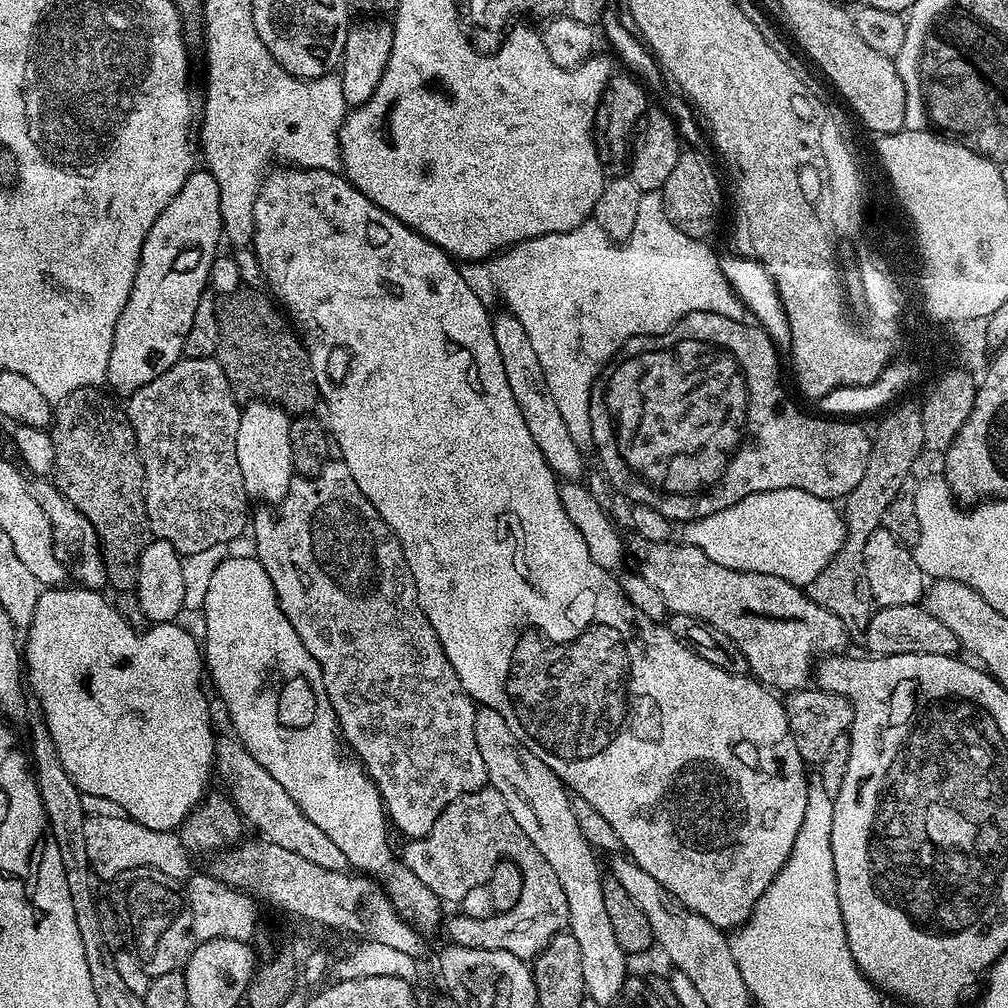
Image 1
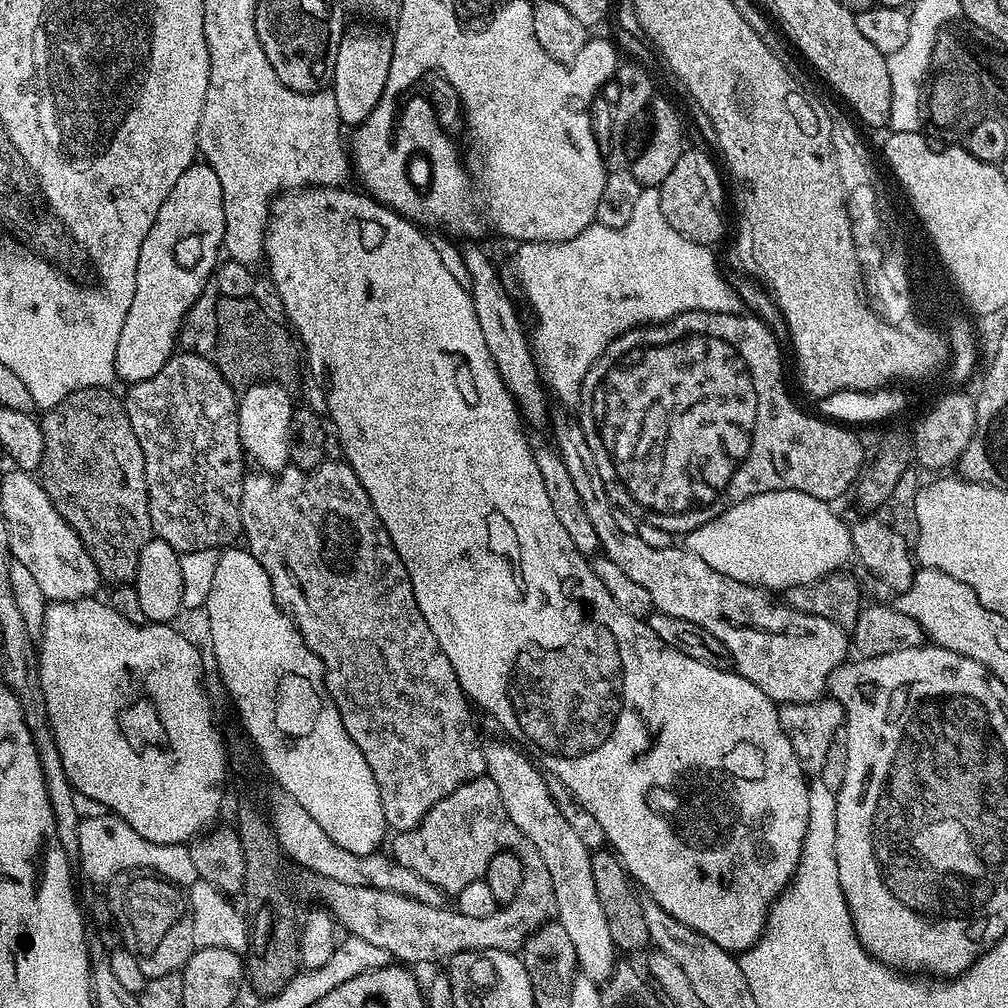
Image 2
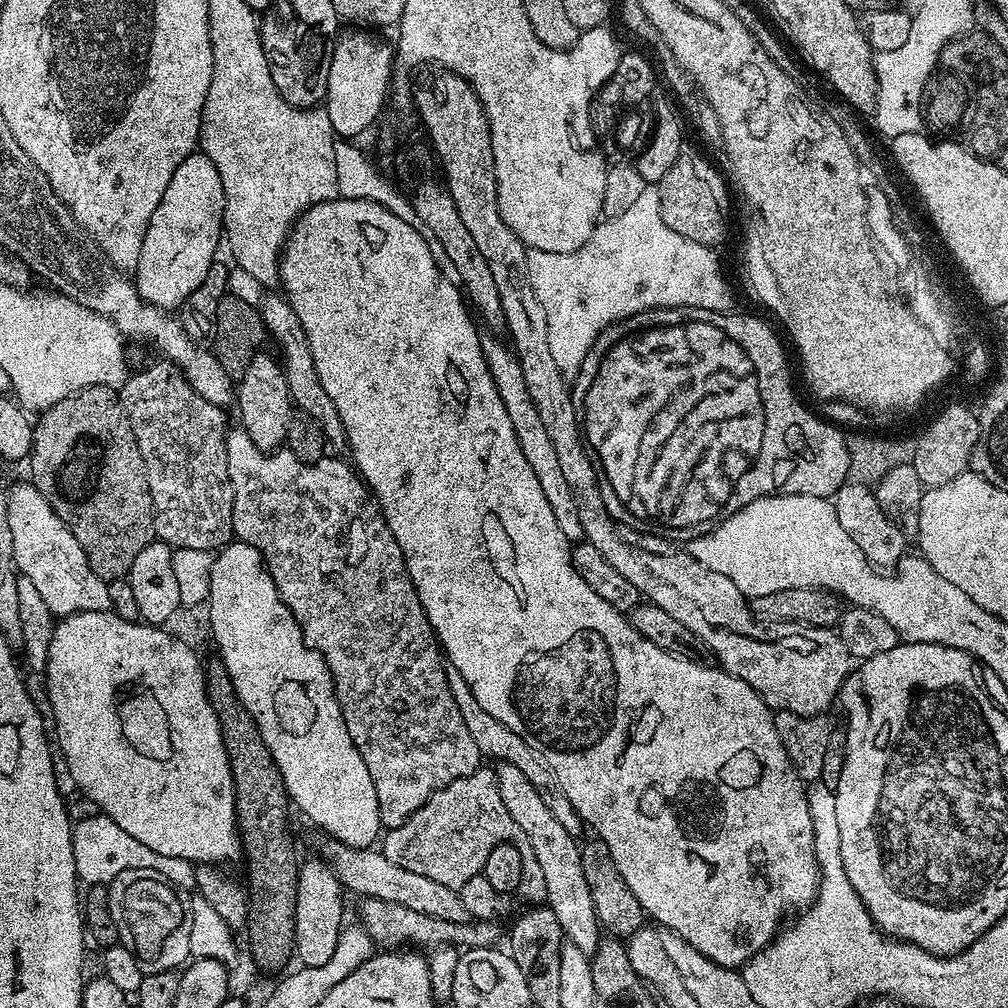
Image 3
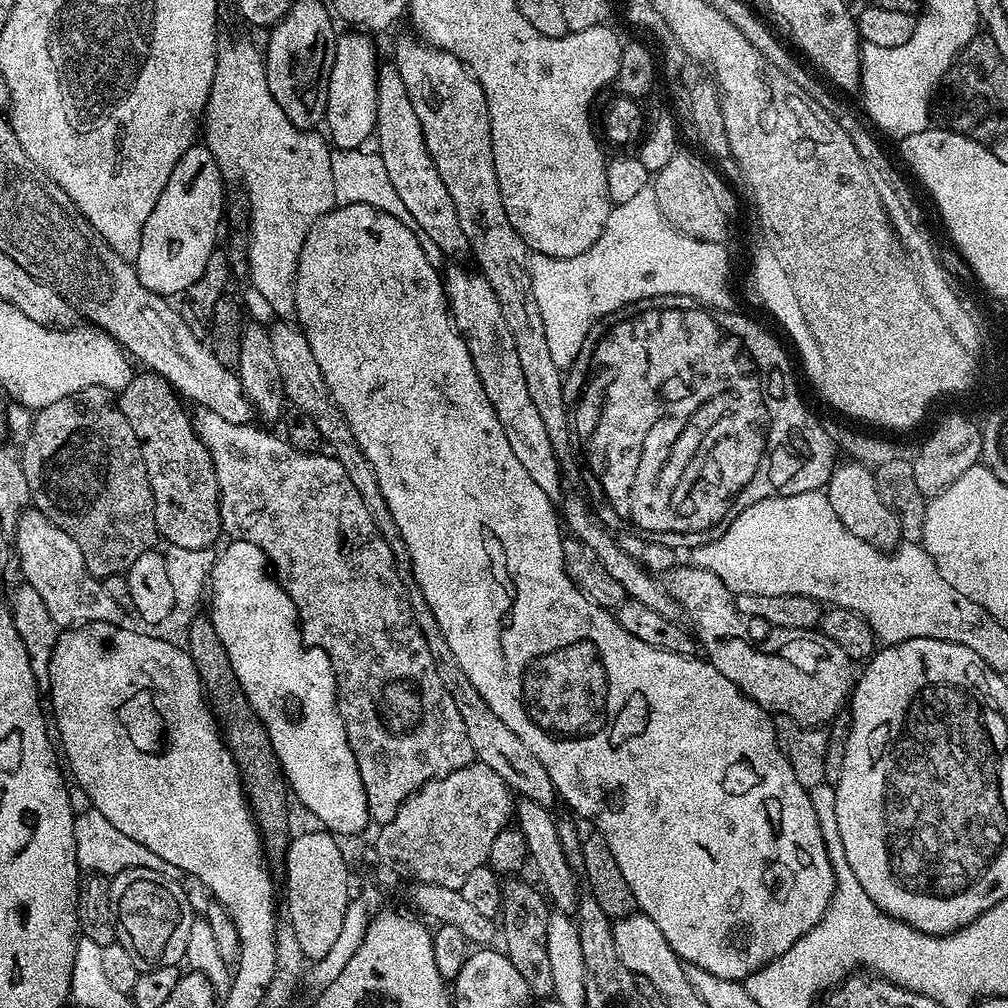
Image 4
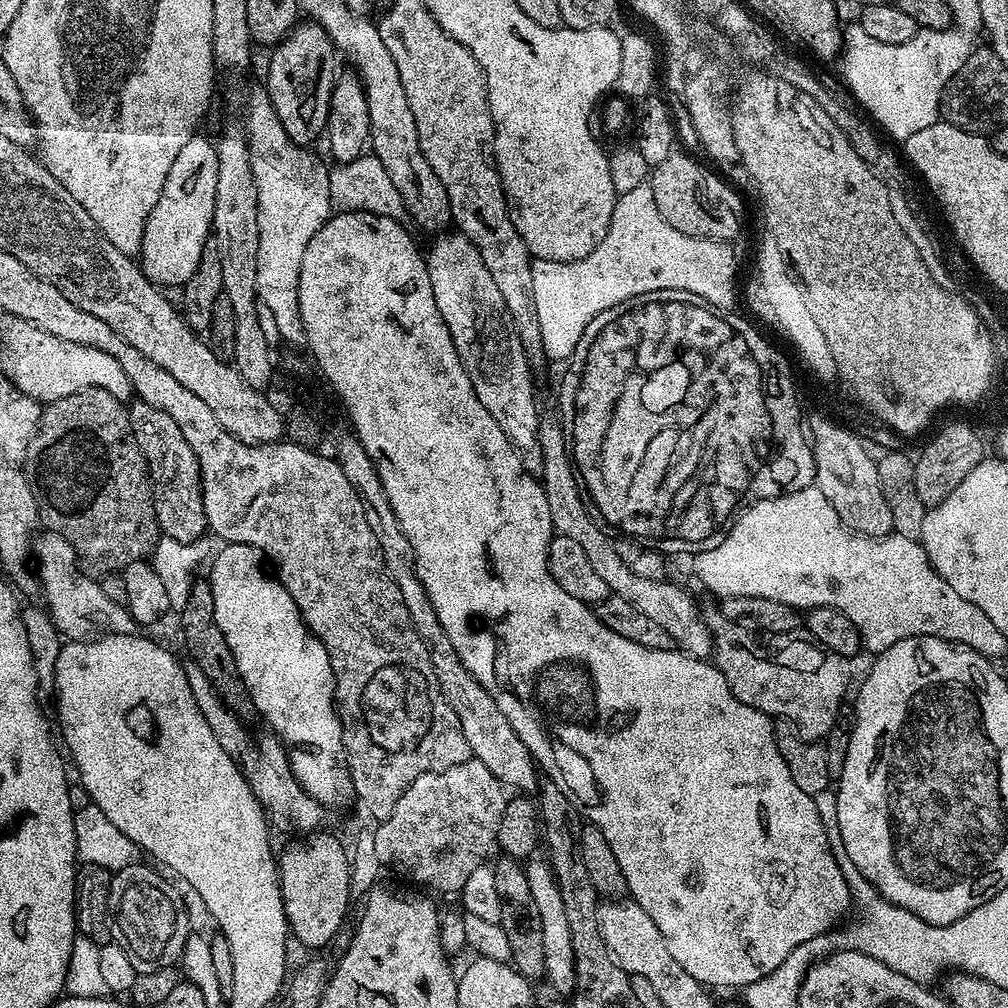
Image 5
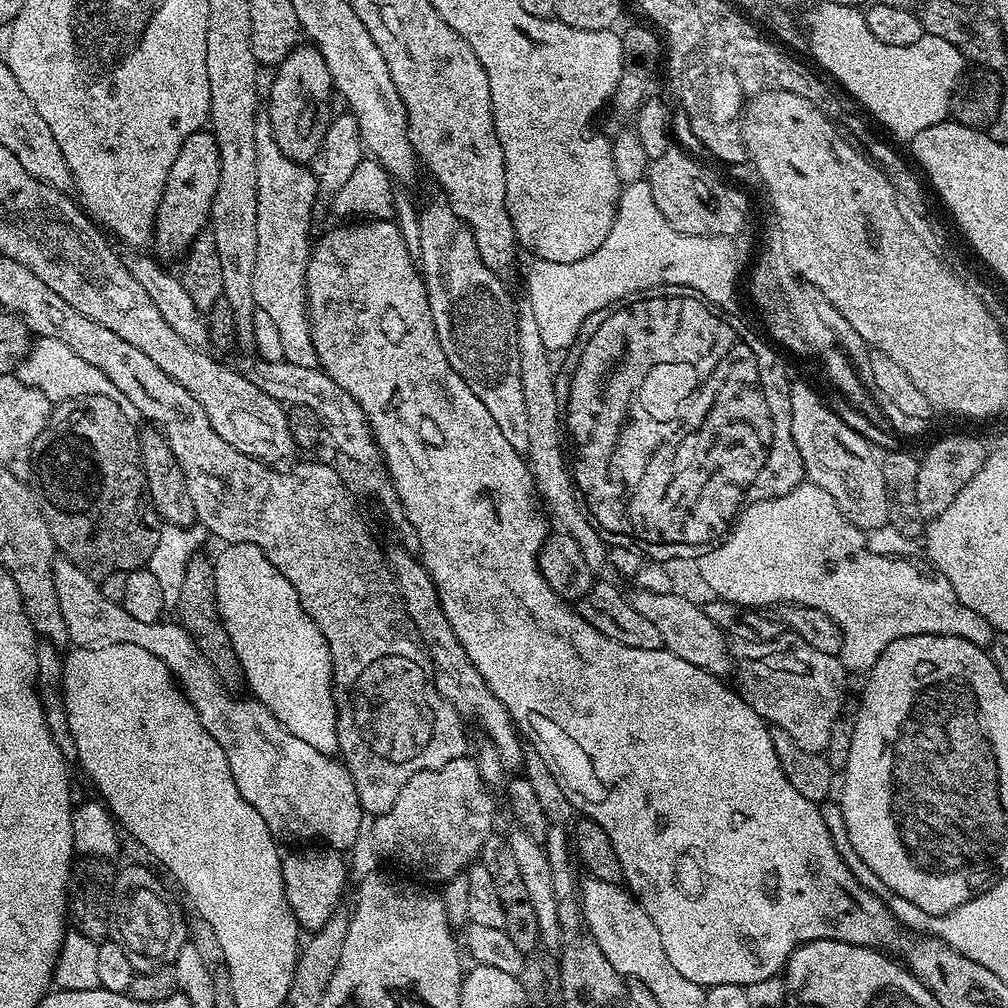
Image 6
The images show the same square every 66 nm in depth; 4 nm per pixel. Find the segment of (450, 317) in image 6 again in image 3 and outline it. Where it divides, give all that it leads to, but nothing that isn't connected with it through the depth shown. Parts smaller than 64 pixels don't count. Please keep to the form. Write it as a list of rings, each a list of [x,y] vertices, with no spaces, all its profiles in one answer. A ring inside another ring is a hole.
[[[484,334],[480,338],[482,354],[494,378],[494,386],[498,386],[498,398],[502,398],[502,406],[506,406],[506,414],[510,414],[514,434],[518,434],[518,446],[522,446],[522,455],[526,457],[526,462],[530,462],[530,470],[534,470],[538,478],[538,486],[542,486],[542,494],[546,494],[546,502],[550,502],[550,510],[554,510],[554,519],[558,521],[562,534],[566,534],[570,542],[583,541],[584,531],[582,522],[578,522],[578,510],[574,506],[574,498],[566,486],[566,477],[562,474],[558,463],[558,453],[554,451],[554,445],[550,443],[550,437],[542,427],[542,418],[538,415],[538,410],[534,410],[534,402],[530,402],[530,390],[526,390],[526,378],[522,378],[522,366],[512,348],[496,337],[499,335],[488,335],[492,336]]]

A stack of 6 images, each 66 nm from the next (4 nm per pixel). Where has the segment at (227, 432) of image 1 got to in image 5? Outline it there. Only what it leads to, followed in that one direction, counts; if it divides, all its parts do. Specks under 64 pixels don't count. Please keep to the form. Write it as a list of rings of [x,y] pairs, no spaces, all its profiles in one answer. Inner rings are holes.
[[[137,399],[128,408],[128,417],[144,461],[148,463],[148,475],[152,477],[152,499],[156,501],[161,533],[178,538],[178,542],[194,542],[209,531],[200,484],[200,463],[194,450],[190,450],[190,444],[182,438],[178,422],[145,400]]]

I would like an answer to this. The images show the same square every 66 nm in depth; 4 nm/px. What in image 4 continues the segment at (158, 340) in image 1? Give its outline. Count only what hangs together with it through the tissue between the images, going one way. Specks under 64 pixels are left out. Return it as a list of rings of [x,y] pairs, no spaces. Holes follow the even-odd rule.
[[[203,143],[190,145],[186,154],[178,158],[174,170],[170,170],[170,179],[162,194],[158,194],[158,202],[154,202],[154,210],[150,210],[150,218],[146,218],[146,226],[142,226],[142,246],[138,246],[138,258],[134,261],[134,267],[146,290],[154,290],[165,298],[179,297],[190,286],[194,286],[198,278],[202,278],[206,262],[218,248],[216,235],[220,232],[220,219],[224,216],[224,187],[226,181],[220,173],[218,162]]]

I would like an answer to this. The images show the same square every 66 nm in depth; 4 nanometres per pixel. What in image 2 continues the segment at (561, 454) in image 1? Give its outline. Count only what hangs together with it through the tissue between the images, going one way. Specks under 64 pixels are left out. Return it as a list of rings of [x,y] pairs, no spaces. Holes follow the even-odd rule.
[[[476,242],[465,243],[462,251],[465,258],[466,269],[470,270],[472,287],[472,301],[474,314],[478,314],[478,322],[482,325],[482,334],[486,337],[486,346],[490,349],[490,358],[494,358],[494,366],[502,378],[502,382],[510,390],[521,417],[527,425],[540,428],[549,423],[550,407],[549,397],[546,395],[546,386],[542,381],[542,370],[538,365],[538,358],[530,345],[530,338],[524,334],[524,326],[520,316],[492,265],[492,260],[476,245]]]

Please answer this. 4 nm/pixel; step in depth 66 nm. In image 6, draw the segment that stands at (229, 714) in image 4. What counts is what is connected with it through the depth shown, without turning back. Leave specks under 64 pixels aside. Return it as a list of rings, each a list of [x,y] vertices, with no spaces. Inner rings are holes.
[[[197,554],[186,562],[186,574],[183,575],[182,591],[174,612],[178,614],[178,623],[194,638],[198,650],[202,650],[202,658],[210,662],[214,674],[230,690],[236,690],[244,684],[244,671],[240,665],[238,654],[234,654],[234,642],[230,642],[230,634],[226,634],[226,626],[220,617],[216,601],[216,583],[214,582],[215,563],[204,554]]]

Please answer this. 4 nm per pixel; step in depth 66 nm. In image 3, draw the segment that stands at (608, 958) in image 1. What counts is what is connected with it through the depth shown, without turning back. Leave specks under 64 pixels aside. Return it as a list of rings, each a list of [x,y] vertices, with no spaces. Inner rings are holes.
[[[497,763],[494,771],[498,778],[502,802],[506,802],[506,810],[510,810],[510,818],[514,818],[514,822],[518,822],[522,834],[526,834],[526,838],[530,838],[530,847],[533,848],[534,854],[538,858],[538,866],[542,866],[542,878],[546,878],[546,894],[548,895],[546,906],[550,910],[554,910],[554,915],[558,918],[567,941],[578,946],[578,950],[592,954],[599,946],[602,929],[594,914],[594,898],[590,898],[590,886],[586,886],[586,873],[582,871],[582,858],[580,857],[581,845],[578,843],[577,837],[566,834],[565,828],[558,823],[558,818],[554,818],[554,814],[550,814],[550,809],[546,806],[546,802],[542,802],[538,790],[534,790],[534,786],[530,786],[530,782],[526,780],[526,774],[522,774],[522,770],[518,770],[518,766]]]

